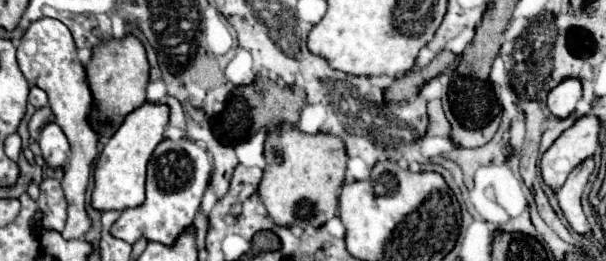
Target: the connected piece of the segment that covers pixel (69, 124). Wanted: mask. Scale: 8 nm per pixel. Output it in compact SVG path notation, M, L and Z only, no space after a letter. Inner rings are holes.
M50 17L38 19L26 29L16 57L30 86L38 85L48 93L48 101L56 115L56 123L68 137L70 159L62 177L62 189L68 201L68 221L62 231L62 237L80 239L92 227L92 219L86 213L86 189L90 181L92 161L98 155L98 135L90 127L90 123L86 123L86 93L90 93L86 83L86 71L78 61L76 45L68 27L58 19Z

